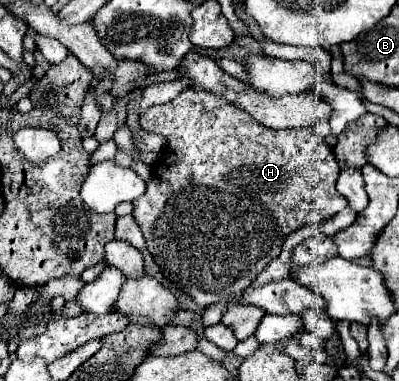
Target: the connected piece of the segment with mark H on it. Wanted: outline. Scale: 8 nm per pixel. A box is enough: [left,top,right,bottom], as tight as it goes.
[132,89,346,309]

